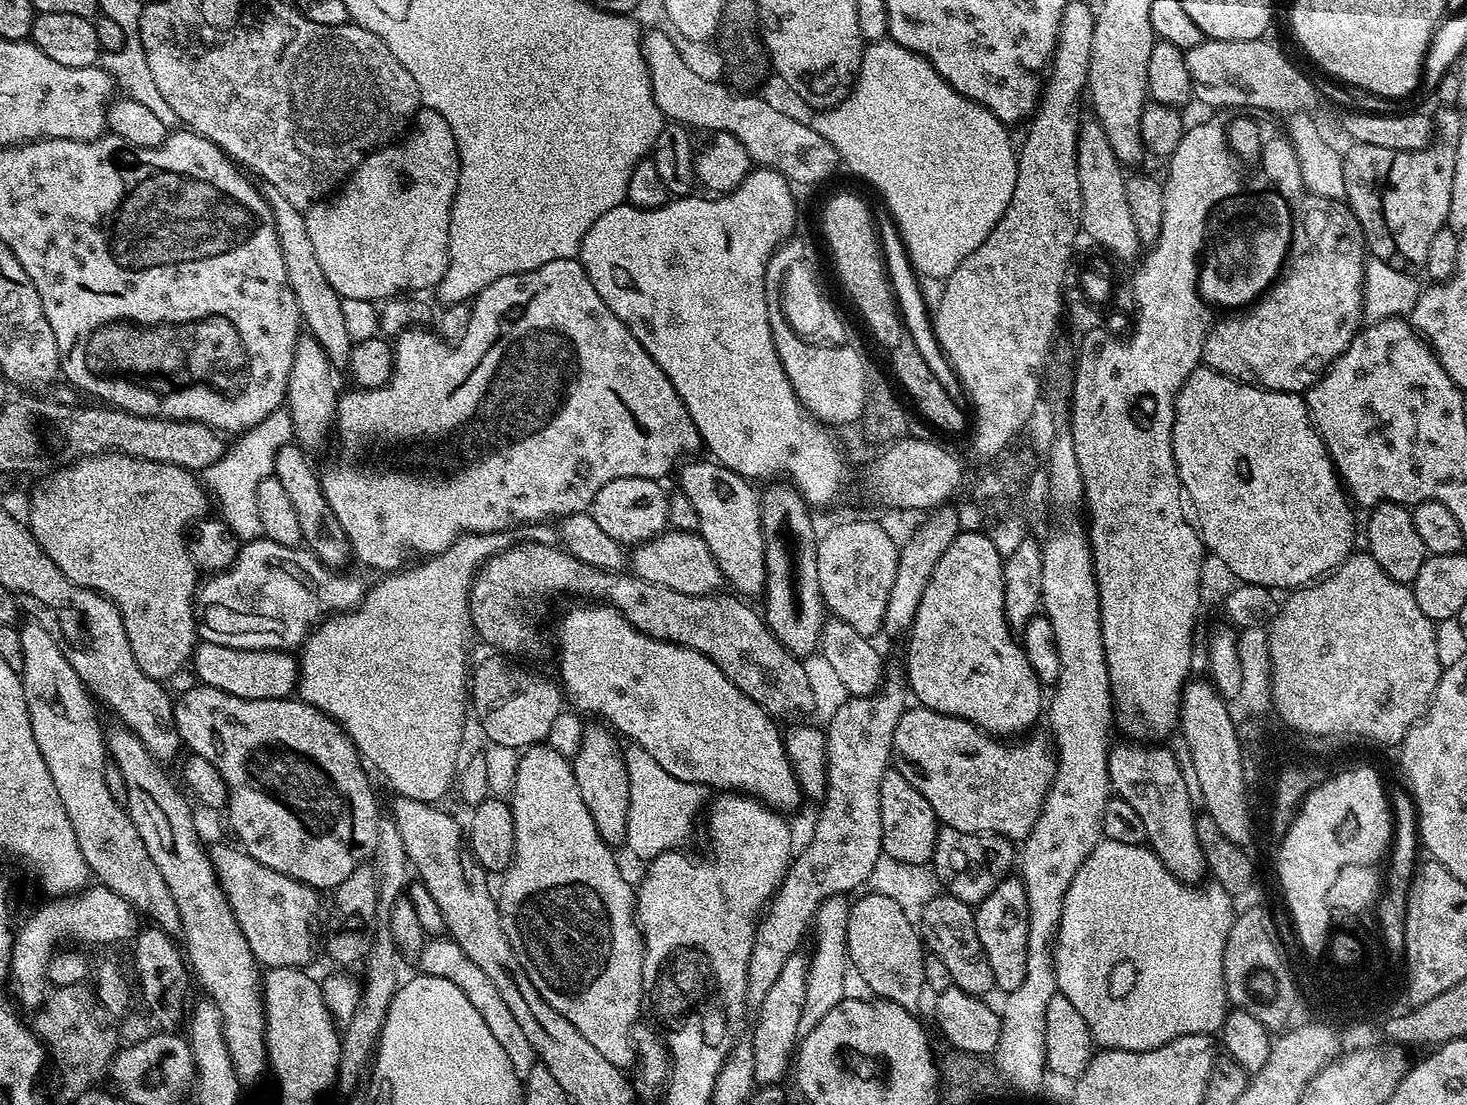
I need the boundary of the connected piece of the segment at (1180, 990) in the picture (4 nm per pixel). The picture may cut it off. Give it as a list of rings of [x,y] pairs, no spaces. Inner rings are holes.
[[[1101,839],[1095,850],[1086,858],[1084,865],[1078,870],[1078,874],[1074,874],[1074,882],[1070,882],[1070,890],[1064,899],[1060,935],[1057,936],[1054,945],[1056,987],[1059,995],[1070,998],[1074,1010],[1078,1010],[1082,1018],[1086,1018],[1086,1026],[1090,1026],[1093,1041],[1101,1049],[1121,1048],[1131,1052],[1148,1052],[1151,1048],[1169,1044],[1171,1040],[1179,1036],[1219,1033],[1230,1011],[1228,991],[1224,985],[1224,951],[1226,938],[1230,934],[1234,919],[1232,904],[1234,904],[1233,897],[1229,896],[1226,890],[1222,890],[1222,886],[1218,883],[1208,882],[1203,886],[1183,884],[1156,857],[1151,847],[1143,844],[1126,846],[1126,842]]]

